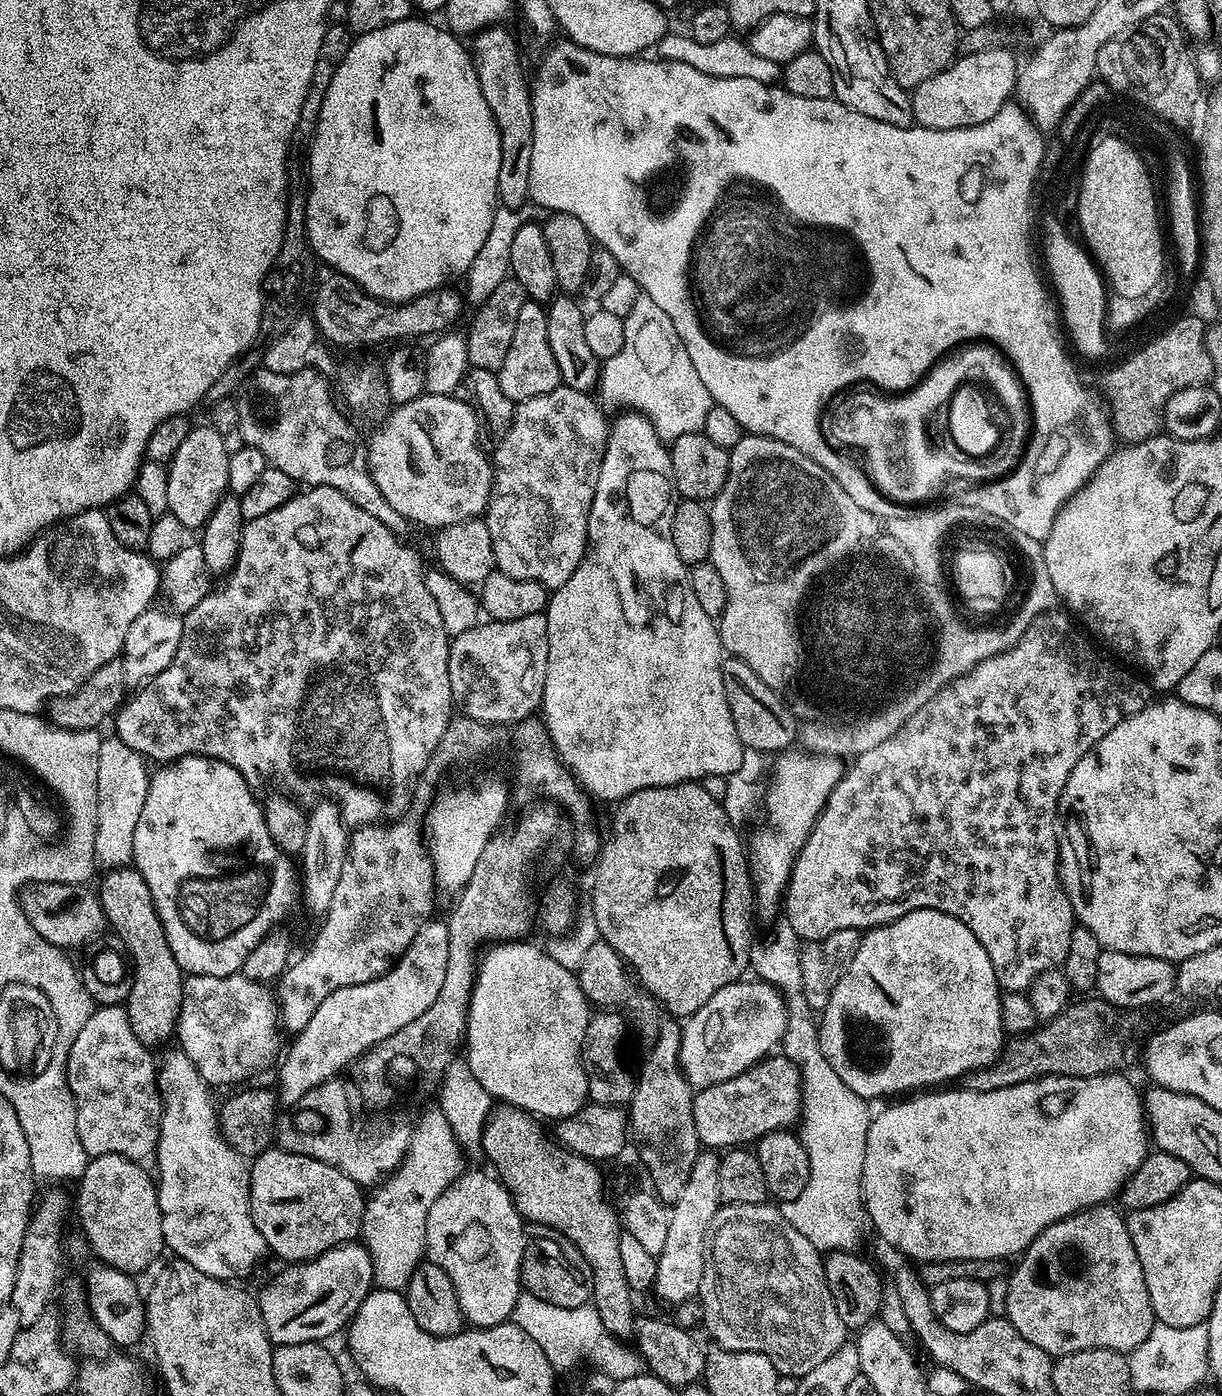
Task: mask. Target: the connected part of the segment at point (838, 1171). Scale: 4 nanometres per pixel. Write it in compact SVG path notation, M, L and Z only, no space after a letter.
M780 922L772 940L753 943L748 949L751 971L765 984L779 988L784 1003L788 1005L782 1054L794 1062L794 1066L798 1066L802 1086L802 1123L798 1135L810 1158L810 1182L806 1182L806 1190L802 1190L798 1198L783 1201L782 1211L786 1222L790 1222L798 1234L809 1238L821 1253L853 1251L864 1232L864 1224L866 1228L864 1191L860 1183L862 1162L866 1160L870 1104L854 1094L854 1090L850 1090L842 1078L838 1078L834 1066L830 1066L830 1062L826 1062L826 1054L822 1054L818 1020L802 990L801 947L802 941L798 934L794 934L794 926Z

